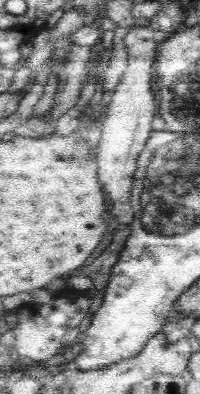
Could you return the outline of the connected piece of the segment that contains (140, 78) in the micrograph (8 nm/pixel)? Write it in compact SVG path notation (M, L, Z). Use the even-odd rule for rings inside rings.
M136 27L130 29L124 37L124 45L128 52L126 69L122 71L120 83L110 95L98 145L98 177L104 183L108 199L114 203L116 217L120 217L120 221L130 221L122 223L122 226L126 227L132 225L130 199L134 177L139 167L138 161L150 135L154 132L152 119L156 117L156 103L151 89L151 69L159 54L160 43L154 40L153 33L154 31L147 27Z

